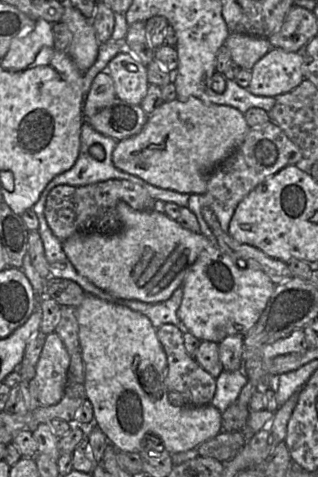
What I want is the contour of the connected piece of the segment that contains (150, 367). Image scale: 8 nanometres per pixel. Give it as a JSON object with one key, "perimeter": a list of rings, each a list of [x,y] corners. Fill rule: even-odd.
{"perimeter":[[[86,292],[83,301],[76,307],[76,315],[84,362],[86,397],[93,406],[96,424],[116,450],[140,453],[145,438],[154,435],[160,438],[165,450],[172,455],[197,448],[222,431],[222,413],[213,405],[174,406],[169,402],[169,391],[163,386],[167,375],[167,356],[157,337],[157,329],[147,316]],[[142,372],[153,375],[153,390],[147,389],[142,383]]]}

